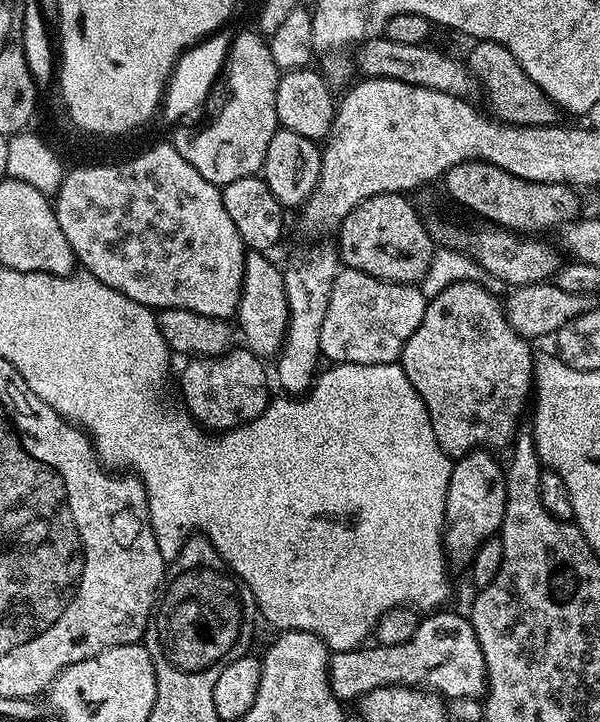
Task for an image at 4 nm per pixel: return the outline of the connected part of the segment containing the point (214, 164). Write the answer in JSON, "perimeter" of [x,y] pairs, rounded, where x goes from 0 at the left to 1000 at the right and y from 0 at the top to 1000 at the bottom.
{"perimeter":[[[432,43],[393,44],[387,51],[377,84],[380,102],[380,140],[367,150],[367,157],[322,191],[310,176],[300,175],[283,190],[288,205],[303,213],[343,247],[343,252],[372,258],[397,247],[425,244],[438,234],[443,202],[457,191],[463,168],[460,165],[460,132],[470,97],[450,75],[447,55]]]}

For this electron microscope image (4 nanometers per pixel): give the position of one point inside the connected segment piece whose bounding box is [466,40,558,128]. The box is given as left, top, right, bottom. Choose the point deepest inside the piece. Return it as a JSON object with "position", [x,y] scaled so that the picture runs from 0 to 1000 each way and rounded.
{"position":[853,136]}

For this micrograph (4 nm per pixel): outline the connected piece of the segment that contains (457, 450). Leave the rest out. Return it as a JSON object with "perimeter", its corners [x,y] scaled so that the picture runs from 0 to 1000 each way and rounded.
{"perimeter":[[[777,386],[757,391],[755,395],[743,396],[728,411],[715,414],[710,424],[710,435],[703,435],[703,446],[697,446],[697,457],[683,463],[677,479],[670,485],[663,500],[668,510],[688,530],[692,540],[702,547],[703,557],[708,558],[715,571],[717,587],[723,601],[728,604],[730,618],[745,632],[765,634],[775,626],[792,626],[795,623],[828,623],[827,620],[845,622],[853,611],[860,608],[863,594],[868,591],[867,575],[873,571],[873,564],[882,564],[883,550],[890,543],[890,486],[888,478],[873,467],[865,465],[847,449],[847,442],[840,438],[840,422],[835,411],[827,411],[813,399],[805,399],[792,386]]]}

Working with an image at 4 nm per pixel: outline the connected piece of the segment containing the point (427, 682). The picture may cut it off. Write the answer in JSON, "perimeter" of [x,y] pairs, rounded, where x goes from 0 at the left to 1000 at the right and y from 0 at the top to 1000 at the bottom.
{"perimeter":[[[727,845],[718,850],[708,852],[702,857],[697,873],[690,873],[690,878],[677,889],[668,892],[635,892],[632,895],[602,895],[598,898],[587,898],[580,903],[553,903],[547,910],[547,945],[550,947],[550,956],[563,965],[570,972],[595,971],[602,964],[607,964],[612,958],[620,958],[625,953],[650,953],[655,950],[705,950],[708,954],[718,956],[735,965],[748,967],[755,964],[760,970],[787,970],[805,965],[813,952],[813,929],[810,928],[810,917],[803,909],[803,895],[797,892],[797,878],[790,878],[790,867],[785,857],[778,852],[765,853],[760,848],[747,848],[748,845]]]}

